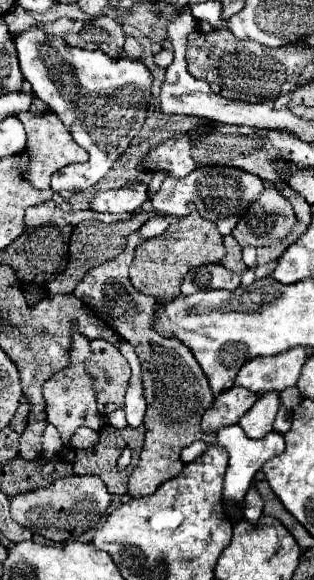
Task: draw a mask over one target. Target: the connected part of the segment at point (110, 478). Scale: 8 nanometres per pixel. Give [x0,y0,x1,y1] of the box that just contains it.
[74,427,144,495]

